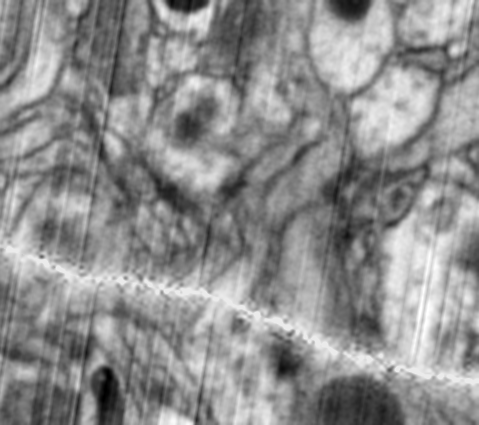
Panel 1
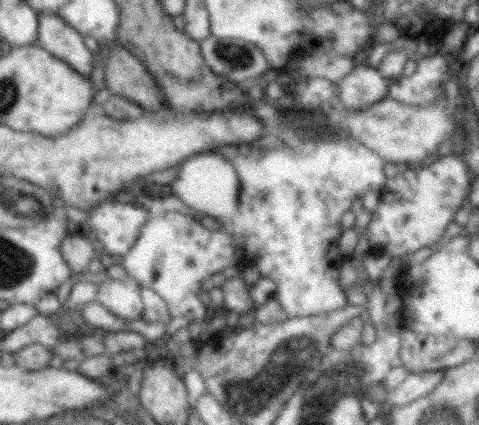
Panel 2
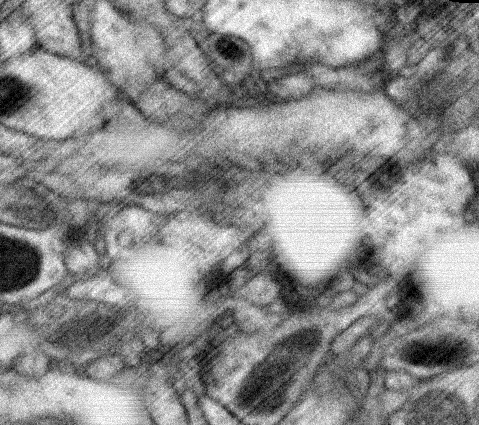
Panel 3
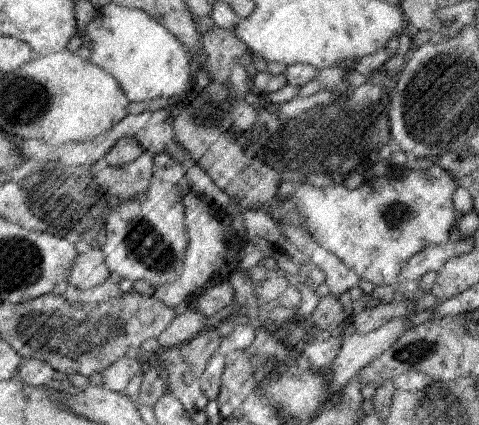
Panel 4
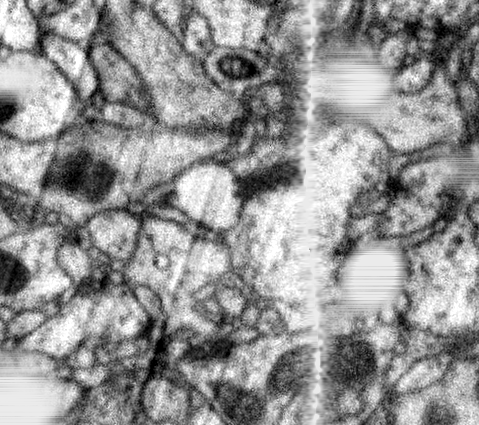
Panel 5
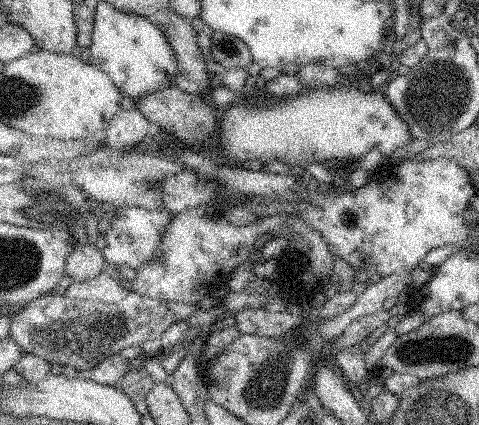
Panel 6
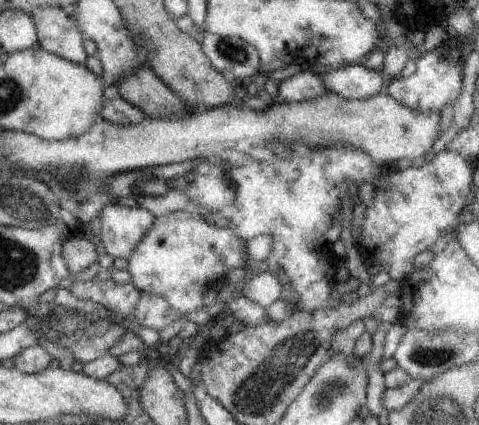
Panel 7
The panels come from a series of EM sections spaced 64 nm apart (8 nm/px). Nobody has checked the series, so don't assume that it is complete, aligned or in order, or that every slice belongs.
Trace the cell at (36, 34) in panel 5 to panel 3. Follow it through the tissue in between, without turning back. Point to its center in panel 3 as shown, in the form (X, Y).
(16, 35)

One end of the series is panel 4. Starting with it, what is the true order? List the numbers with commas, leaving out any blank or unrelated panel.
4, 1, 6, 3, 7, 2, 5

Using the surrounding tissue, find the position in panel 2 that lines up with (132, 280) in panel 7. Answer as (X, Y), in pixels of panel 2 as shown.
(132, 280)

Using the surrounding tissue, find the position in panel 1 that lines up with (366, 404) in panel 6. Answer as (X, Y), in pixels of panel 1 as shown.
(54, 338)

